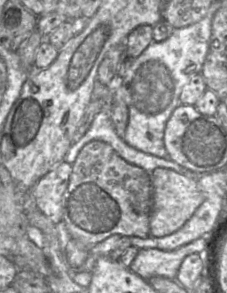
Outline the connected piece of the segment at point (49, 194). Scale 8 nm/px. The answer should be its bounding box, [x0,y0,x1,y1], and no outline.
[31,160,72,224]

